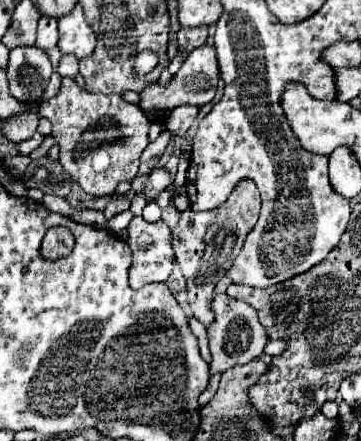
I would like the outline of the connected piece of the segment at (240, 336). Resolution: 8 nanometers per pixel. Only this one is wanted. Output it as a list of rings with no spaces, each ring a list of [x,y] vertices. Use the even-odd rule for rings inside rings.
[[[226,293],[216,295],[212,301],[212,311],[216,315],[216,321],[208,327],[208,339],[210,339],[210,353],[212,353],[212,363],[210,363],[210,373],[224,373],[234,365],[244,365],[258,355],[262,355],[264,345],[268,343],[268,335],[264,327],[258,321],[256,311],[240,299],[232,299]]]

